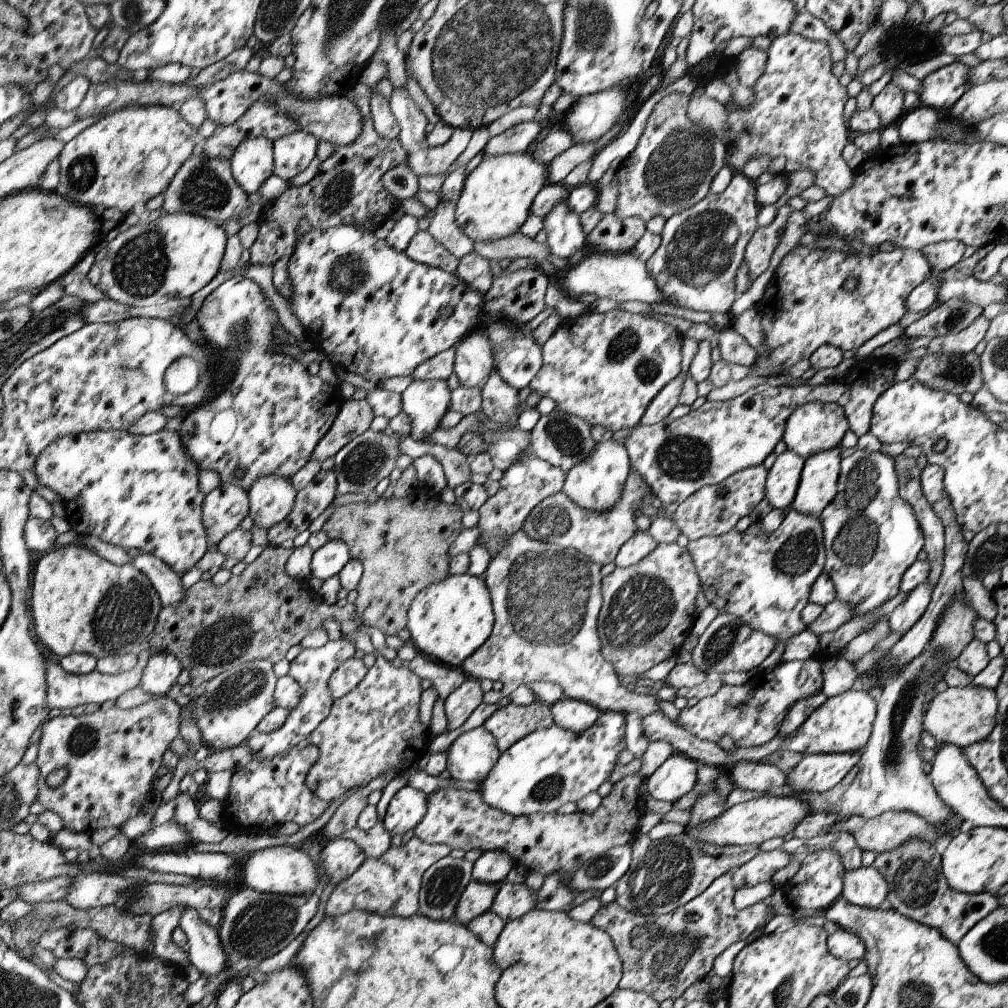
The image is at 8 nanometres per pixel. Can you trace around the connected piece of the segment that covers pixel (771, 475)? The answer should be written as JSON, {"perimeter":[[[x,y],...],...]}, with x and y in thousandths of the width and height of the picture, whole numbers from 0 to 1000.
{"perimeter":[[[780,445],[763,465],[759,478],[759,493],[768,505],[782,504],[788,496],[799,456]]]}

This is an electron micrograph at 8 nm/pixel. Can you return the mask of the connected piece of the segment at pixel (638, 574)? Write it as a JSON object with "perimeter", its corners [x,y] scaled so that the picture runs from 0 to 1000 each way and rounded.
{"perimeter":[[[652,539],[651,544],[644,548],[635,558],[628,560],[624,563],[611,563],[610,565],[600,571],[596,575],[596,586],[598,591],[598,598],[592,613],[592,626],[596,637],[597,651],[609,662],[615,673],[619,674],[624,671],[631,671],[631,669],[637,669],[641,665],[645,665],[647,661],[655,659],[658,655],[670,651],[676,645],[677,638],[682,630],[685,628],[688,615],[692,612],[693,607],[690,604],[690,591],[695,585],[695,577],[690,567],[688,556],[686,555],[684,546],[682,544],[676,544],[672,539]]]}

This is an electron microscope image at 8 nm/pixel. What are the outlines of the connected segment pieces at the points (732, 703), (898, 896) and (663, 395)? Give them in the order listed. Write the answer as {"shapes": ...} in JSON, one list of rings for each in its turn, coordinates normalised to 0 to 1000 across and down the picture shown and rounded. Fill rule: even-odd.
{"shapes":[[[[813,652],[797,656],[776,655],[766,667],[757,668],[738,681],[718,680],[710,688],[694,693],[685,702],[678,702],[669,716],[696,734],[711,737],[715,730],[724,729],[730,741],[760,738],[773,728],[787,698],[816,687],[814,661]]],[[[901,832],[884,844],[871,846],[865,859],[881,878],[878,900],[887,901],[913,917],[932,923],[948,938],[969,915],[992,898],[992,891],[988,888],[960,887],[942,881],[936,866],[934,847],[926,837],[915,832]]],[[[673,372],[655,387],[642,403],[636,415],[638,422],[650,422],[655,418],[662,417],[662,413],[671,405],[671,402],[674,401],[674,393],[679,378],[680,375],[677,372]]]]}

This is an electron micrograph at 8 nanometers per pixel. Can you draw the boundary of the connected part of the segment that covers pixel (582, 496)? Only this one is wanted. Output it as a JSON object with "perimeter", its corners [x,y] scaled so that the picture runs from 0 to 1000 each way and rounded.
{"perimeter":[[[606,435],[601,438],[592,439],[589,448],[579,458],[572,460],[563,468],[559,487],[573,503],[600,509],[606,507],[616,495],[625,467],[625,455],[621,443]]]}

